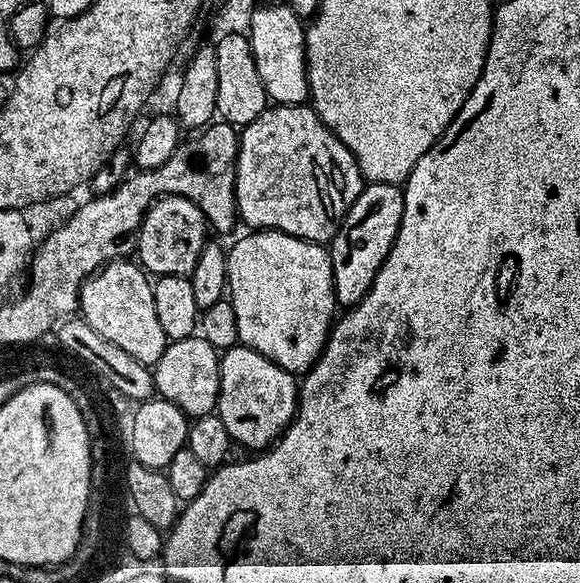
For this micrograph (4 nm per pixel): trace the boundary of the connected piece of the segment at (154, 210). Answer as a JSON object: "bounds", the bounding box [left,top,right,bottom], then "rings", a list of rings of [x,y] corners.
{"bounds":[136,195,208,276],"rings":[[[180,195],[160,197],[142,217],[136,231],[137,261],[150,276],[188,276],[196,268],[196,260],[208,244],[208,223],[198,204]]]}

